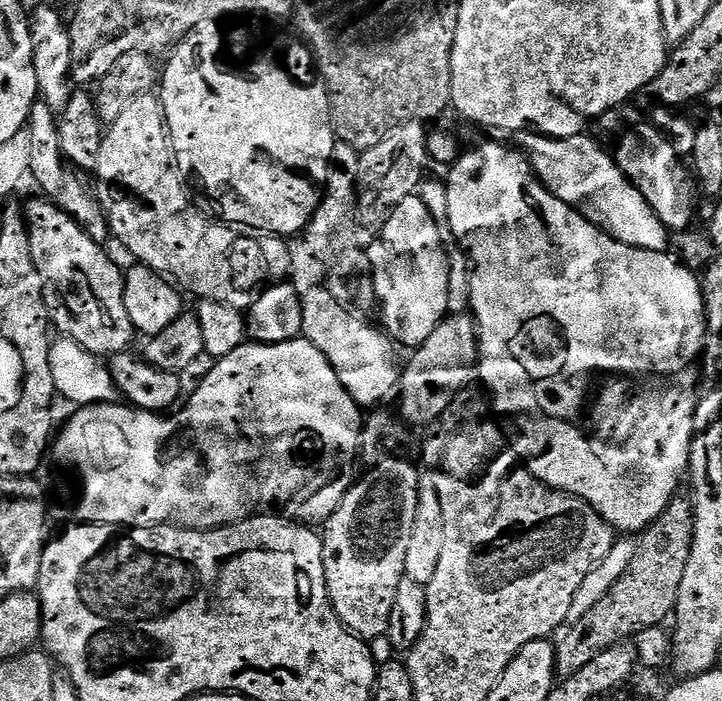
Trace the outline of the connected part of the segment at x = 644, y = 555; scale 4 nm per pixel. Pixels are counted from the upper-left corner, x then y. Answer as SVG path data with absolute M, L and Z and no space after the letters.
M672 499L668 509L650 527L644 529L626 574L614 582L608 595L594 602L594 606L590 606L582 618L571 621L567 631L555 641L557 677L567 678L578 674L578 670L582 670L582 666L590 666L598 654L615 644L631 641L642 630L661 627L665 623L664 619L667 616L669 619L675 613L678 586L682 586L686 562L690 562L695 520L692 500L680 499Z

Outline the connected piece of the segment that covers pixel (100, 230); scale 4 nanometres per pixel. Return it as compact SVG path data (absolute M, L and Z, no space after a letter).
M38 102L32 107L32 115L28 117L27 129L30 134L30 176L41 188L43 195L52 203L62 209L66 214L70 214L72 219L79 222L82 230L90 234L94 242L107 245L110 240L108 230L108 219L104 217L104 208L100 205L97 193L88 189L88 184L84 180L79 180L75 176L77 173L66 163L60 145L60 125L57 113L50 110L42 102Z

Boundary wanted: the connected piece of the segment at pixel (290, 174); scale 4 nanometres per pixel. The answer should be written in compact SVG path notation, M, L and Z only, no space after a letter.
M216 23L203 24L195 32L191 32L181 44L176 45L171 55L167 57L167 59L169 58L168 65L165 68L163 65L162 75L158 80L158 95L166 114L174 163L181 177L193 189L195 189L194 187L204 187L205 202L217 212L215 215L223 223L229 226L239 226L241 229L251 230L256 234L271 234L285 238L295 237L308 227L316 212L316 207L320 205L322 189L328 183L328 169L332 162L334 146L338 143L336 131L332 128L332 107L328 91L324 88L292 88L292 84L288 84L288 80L284 80L284 76L280 76L280 72L276 72L276 68L263 68L257 84L248 84L248 80L236 80L236 76L224 76L224 72L220 72L220 68L216 68L216 47L218 47Z

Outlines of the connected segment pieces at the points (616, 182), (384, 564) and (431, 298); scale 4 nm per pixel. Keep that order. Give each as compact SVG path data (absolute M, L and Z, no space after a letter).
M518 132L515 133L514 140L515 147L528 157L532 171L546 186L546 190L554 194L554 198L566 202L566 206L581 212L591 224L598 226L607 236L612 236L618 242L634 246L638 250L669 251L670 229L662 223L658 214L654 214L650 202L646 202L646 198L642 198L642 194L628 181L626 174L616 165L615 159L609 153L607 156L588 134L555 140L553 136L540 136L536 132Z
M385 458L368 470L372 472L366 473L361 480L359 477L336 507L335 514L322 525L326 590L330 594L330 602L338 618L365 642L388 634L390 610L394 610L398 582L406 578L406 553L410 546L410 534L414 534L414 518L418 515L422 473L410 461L396 459L400 458Z
M419 194L408 196L406 202L398 202L387 222L380 225L378 235L380 237L372 245L369 243L366 251L380 316L384 319L382 328L397 345L405 344L408 350L415 350L438 330L450 312L446 236L438 222L434 222L430 210L426 210L426 202L422 202Z

